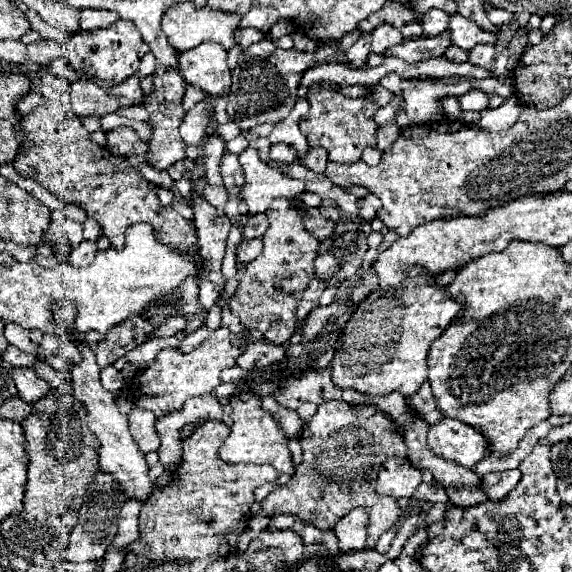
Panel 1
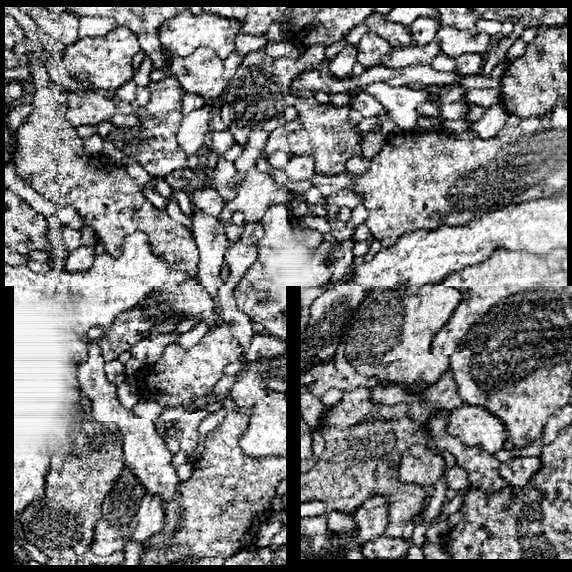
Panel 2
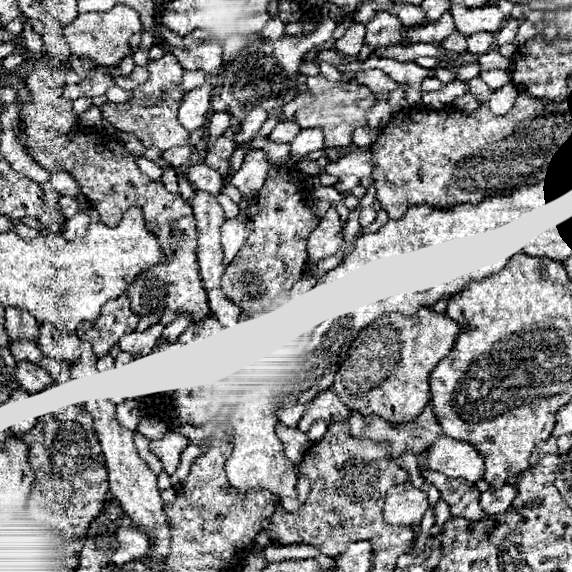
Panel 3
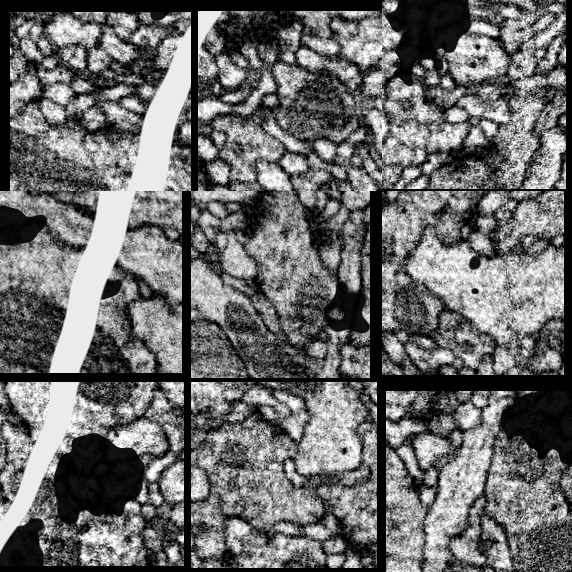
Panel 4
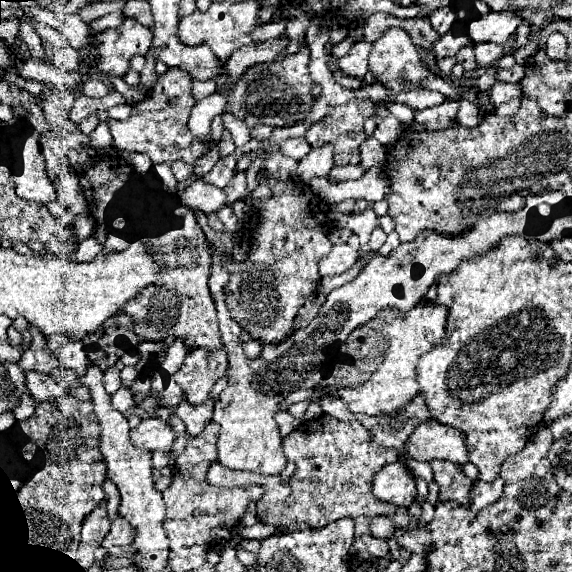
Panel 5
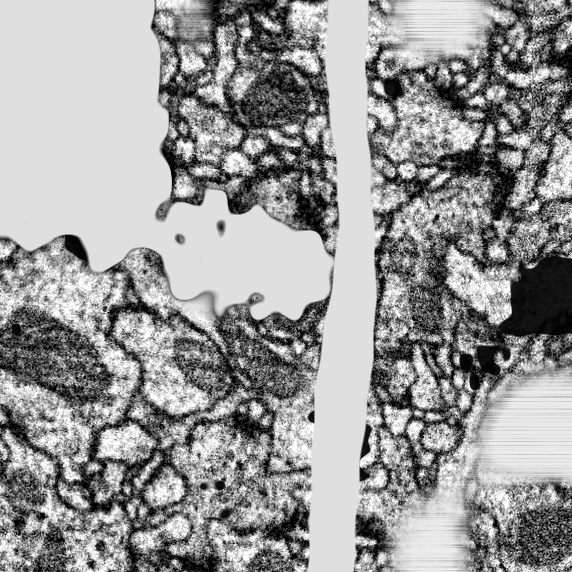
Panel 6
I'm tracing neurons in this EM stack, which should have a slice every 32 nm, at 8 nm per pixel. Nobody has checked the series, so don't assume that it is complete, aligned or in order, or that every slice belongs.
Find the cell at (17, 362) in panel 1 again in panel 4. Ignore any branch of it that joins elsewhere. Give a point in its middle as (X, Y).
(549, 360)

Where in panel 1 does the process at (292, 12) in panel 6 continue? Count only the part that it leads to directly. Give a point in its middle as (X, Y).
(187, 27)

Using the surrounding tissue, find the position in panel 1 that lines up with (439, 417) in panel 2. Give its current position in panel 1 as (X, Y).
(416, 432)

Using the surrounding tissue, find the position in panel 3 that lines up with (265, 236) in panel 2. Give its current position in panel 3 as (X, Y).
(262, 210)

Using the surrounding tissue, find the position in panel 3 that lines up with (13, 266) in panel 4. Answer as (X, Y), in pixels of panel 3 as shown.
(543, 301)

